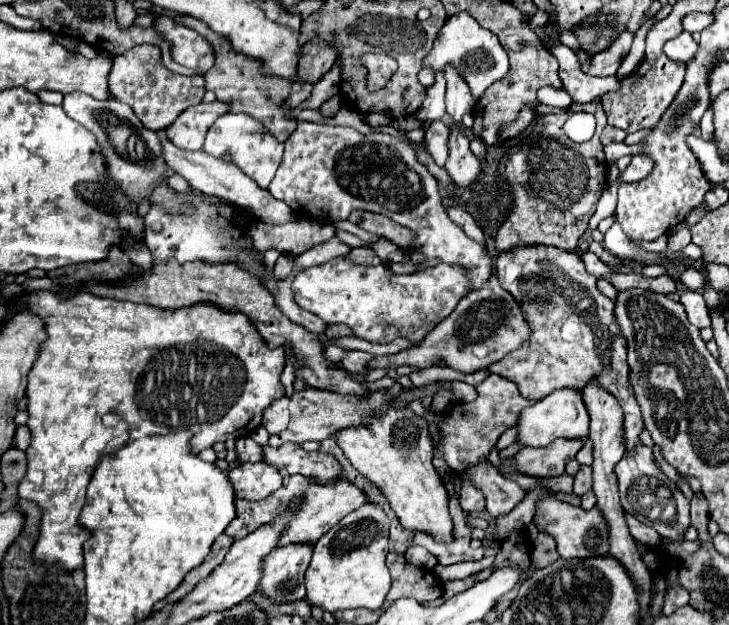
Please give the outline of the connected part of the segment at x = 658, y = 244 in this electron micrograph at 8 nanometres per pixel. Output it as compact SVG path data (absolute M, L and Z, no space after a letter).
M671 233L659 237L659 241L653 241L653 243L637 243L637 245L643 247L643 249L647 249L647 251L663 251L665 253L669 249L669 239L671 239Z

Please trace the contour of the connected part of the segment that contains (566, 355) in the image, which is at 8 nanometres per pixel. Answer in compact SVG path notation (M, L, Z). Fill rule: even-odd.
M515 247L515 251L497 255L495 269L501 287L523 307L533 335L519 349L493 363L491 373L517 383L521 395L529 401L539 401L561 387L583 389L585 383L595 377L621 403L625 415L625 449L631 451L639 447L643 417L629 385L625 339L619 335L613 317L613 301L597 291L595 277L585 271L579 255L559 251L557 247Z

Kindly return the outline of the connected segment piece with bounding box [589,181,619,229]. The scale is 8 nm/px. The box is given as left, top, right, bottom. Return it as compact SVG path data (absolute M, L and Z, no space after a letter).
M613 181L613 183L609 183L609 185L605 187L605 191L603 191L603 195L601 195L601 199L599 199L597 211L595 211L595 215L591 217L589 229L595 229L595 227L597 227L597 223L599 223L601 219L609 217L609 215L611 215L611 213L615 211L615 197L617 197L617 185L619 185L619 181Z

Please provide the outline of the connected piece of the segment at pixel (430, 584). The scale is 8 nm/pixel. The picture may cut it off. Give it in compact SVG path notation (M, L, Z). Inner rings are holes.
M389 553L387 567L393 577L393 599L413 597L419 603L441 597L441 583L429 569L407 565L403 555Z

